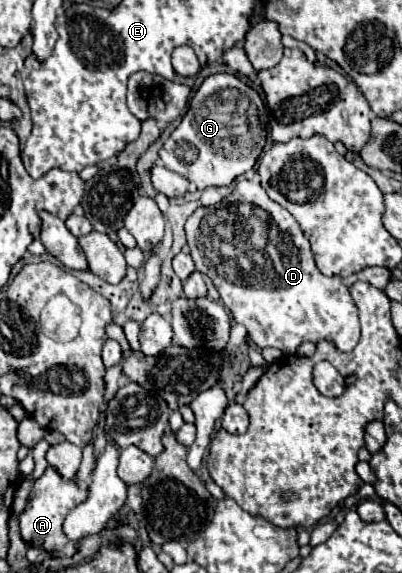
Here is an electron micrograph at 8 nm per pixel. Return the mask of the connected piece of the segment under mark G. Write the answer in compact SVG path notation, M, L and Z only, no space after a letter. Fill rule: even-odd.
M213 74L205 78L191 98L181 124L159 150L161 164L185 176L199 190L209 186L229 186L237 176L255 166L265 146L267 132L259 118L261 106L259 94L241 78L233 74Z

